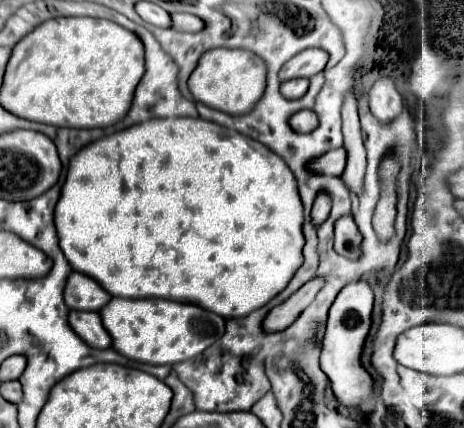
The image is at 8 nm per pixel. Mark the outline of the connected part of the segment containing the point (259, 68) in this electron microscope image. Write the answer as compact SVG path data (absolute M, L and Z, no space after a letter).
M215 48L203 54L197 68L189 78L189 90L197 102L203 102L209 108L221 110L225 114L247 114L259 102L265 92L265 78L267 66L261 58L249 50L229 50L229 48Z

